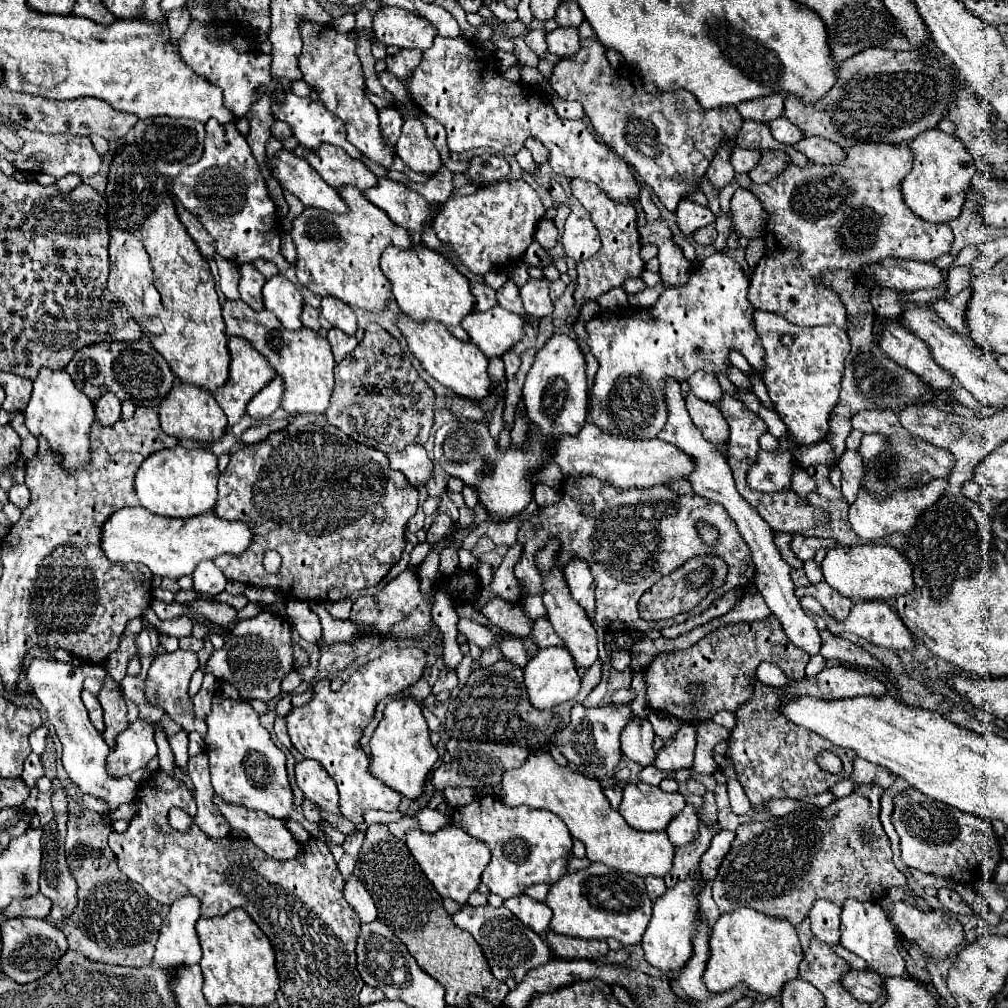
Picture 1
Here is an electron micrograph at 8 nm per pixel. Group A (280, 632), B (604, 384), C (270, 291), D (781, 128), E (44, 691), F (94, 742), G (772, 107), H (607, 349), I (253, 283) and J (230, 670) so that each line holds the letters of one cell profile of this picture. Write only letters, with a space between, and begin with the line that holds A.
A J
B H
C
D
E F
G
I

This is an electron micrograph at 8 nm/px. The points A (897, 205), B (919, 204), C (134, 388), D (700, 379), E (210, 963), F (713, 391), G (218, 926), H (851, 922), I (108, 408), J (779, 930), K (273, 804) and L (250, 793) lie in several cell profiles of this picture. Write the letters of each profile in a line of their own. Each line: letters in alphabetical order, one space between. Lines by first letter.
A
B
C
D F
E G
H
I
J
K L

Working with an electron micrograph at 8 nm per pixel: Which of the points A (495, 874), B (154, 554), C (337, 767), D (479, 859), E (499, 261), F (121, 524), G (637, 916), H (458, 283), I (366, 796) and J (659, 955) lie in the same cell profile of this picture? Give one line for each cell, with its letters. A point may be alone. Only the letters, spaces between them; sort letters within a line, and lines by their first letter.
A
B F
C I
D
E
G
H
J

